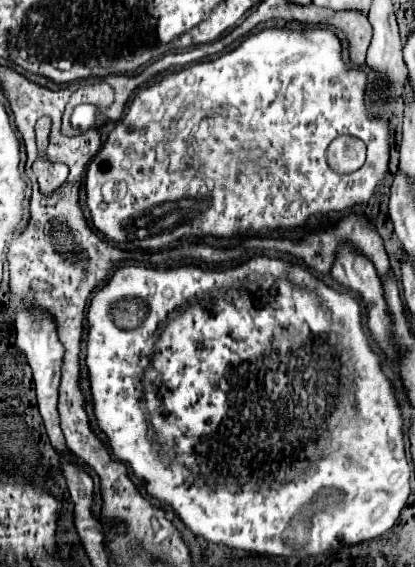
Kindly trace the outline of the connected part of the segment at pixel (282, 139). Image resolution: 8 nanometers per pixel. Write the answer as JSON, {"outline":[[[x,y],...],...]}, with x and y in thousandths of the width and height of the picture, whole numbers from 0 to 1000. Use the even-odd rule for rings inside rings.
{"outline":[[[737,49],[728,56],[713,53],[631,53],[622,60],[598,63],[573,85],[559,92],[535,95],[520,106],[506,109],[477,109],[463,113],[434,127],[398,127],[381,141],[342,153],[328,162],[328,171],[313,178],[308,201],[280,219],[280,226],[260,236],[255,254],[246,265],[222,279],[207,307],[207,346],[212,346],[212,367],[222,377],[227,399],[255,413],[265,423],[284,430],[313,427],[318,434],[347,437],[347,441],[390,441],[424,434],[439,420],[482,420],[482,416],[535,416],[549,420],[564,413],[622,413],[627,402],[708,402],[728,399],[737,388],[761,388],[761,381],[790,377],[790,374],[824,374],[858,360],[877,360],[892,353],[892,346],[906,335],[906,325],[925,314],[935,300],[935,212],[920,205],[882,201],[882,148],[887,138],[867,123],[839,123],[824,109],[824,81],[819,71],[805,63],[790,49]],[[810,240],[858,240],[867,243],[887,261],[887,279],[877,293],[848,307],[814,307],[805,303],[786,286],[786,261]]]}

